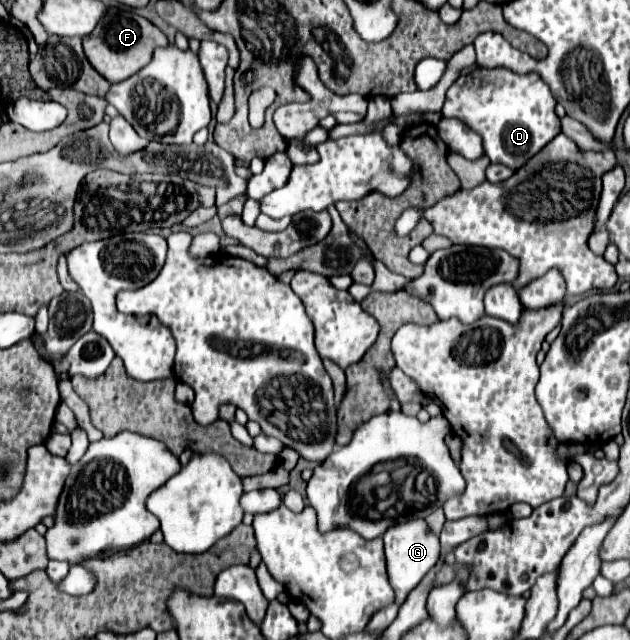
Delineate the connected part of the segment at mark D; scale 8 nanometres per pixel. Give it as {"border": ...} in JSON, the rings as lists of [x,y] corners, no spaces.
{"border":[[[478,68],[470,76],[460,76],[450,86],[442,114],[448,118],[458,118],[468,128],[478,132],[484,140],[484,154],[490,162],[518,170],[560,134],[562,124],[554,108],[556,100],[538,74],[518,76],[504,68]]]}

